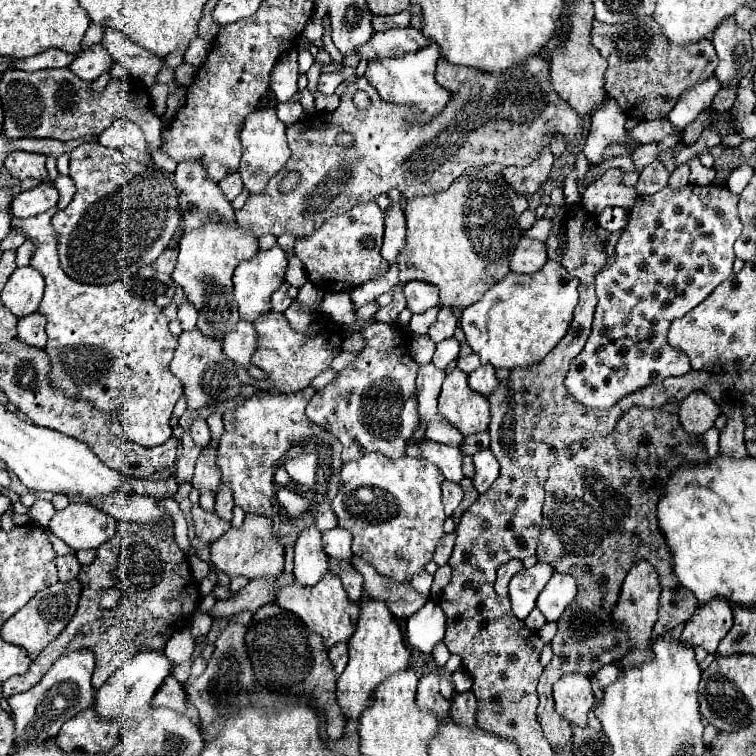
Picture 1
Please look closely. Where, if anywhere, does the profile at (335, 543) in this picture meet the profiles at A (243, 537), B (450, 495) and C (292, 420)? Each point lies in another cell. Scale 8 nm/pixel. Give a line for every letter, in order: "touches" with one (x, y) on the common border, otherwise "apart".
A: apart
B: apart
C: touches (329, 529)

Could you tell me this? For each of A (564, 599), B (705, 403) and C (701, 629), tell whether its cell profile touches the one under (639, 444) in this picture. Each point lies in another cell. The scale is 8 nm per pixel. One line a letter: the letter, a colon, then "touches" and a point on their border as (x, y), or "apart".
A: touches (574, 594)
B: touches (683, 425)
C: touches (693, 613)

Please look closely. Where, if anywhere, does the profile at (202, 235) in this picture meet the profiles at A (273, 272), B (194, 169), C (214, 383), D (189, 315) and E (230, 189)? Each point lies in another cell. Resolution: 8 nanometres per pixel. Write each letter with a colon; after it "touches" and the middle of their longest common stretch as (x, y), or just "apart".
A: touches (232, 282)
B: touches (208, 218)
C: touches (207, 336)
D: touches (194, 309)
E: apart

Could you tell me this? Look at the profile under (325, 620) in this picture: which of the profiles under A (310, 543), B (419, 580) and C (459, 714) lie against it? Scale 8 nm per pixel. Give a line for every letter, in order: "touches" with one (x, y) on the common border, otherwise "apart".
A: touches (316, 582)
B: apart
C: apart

